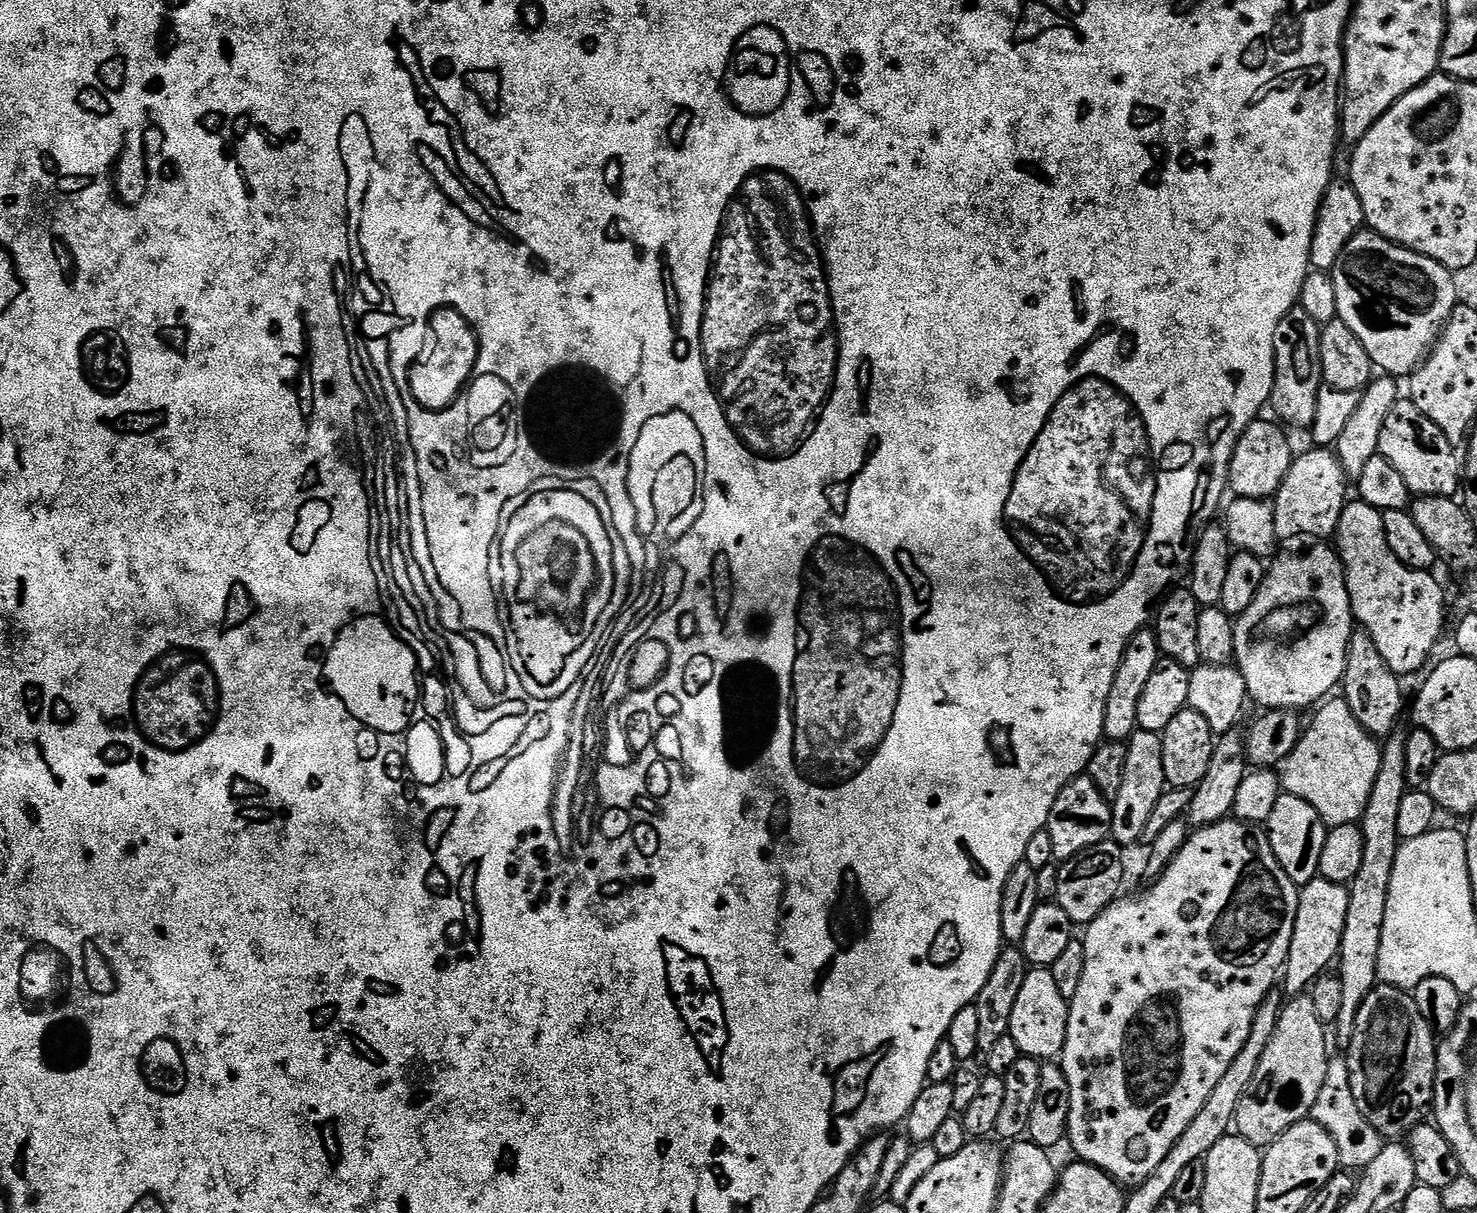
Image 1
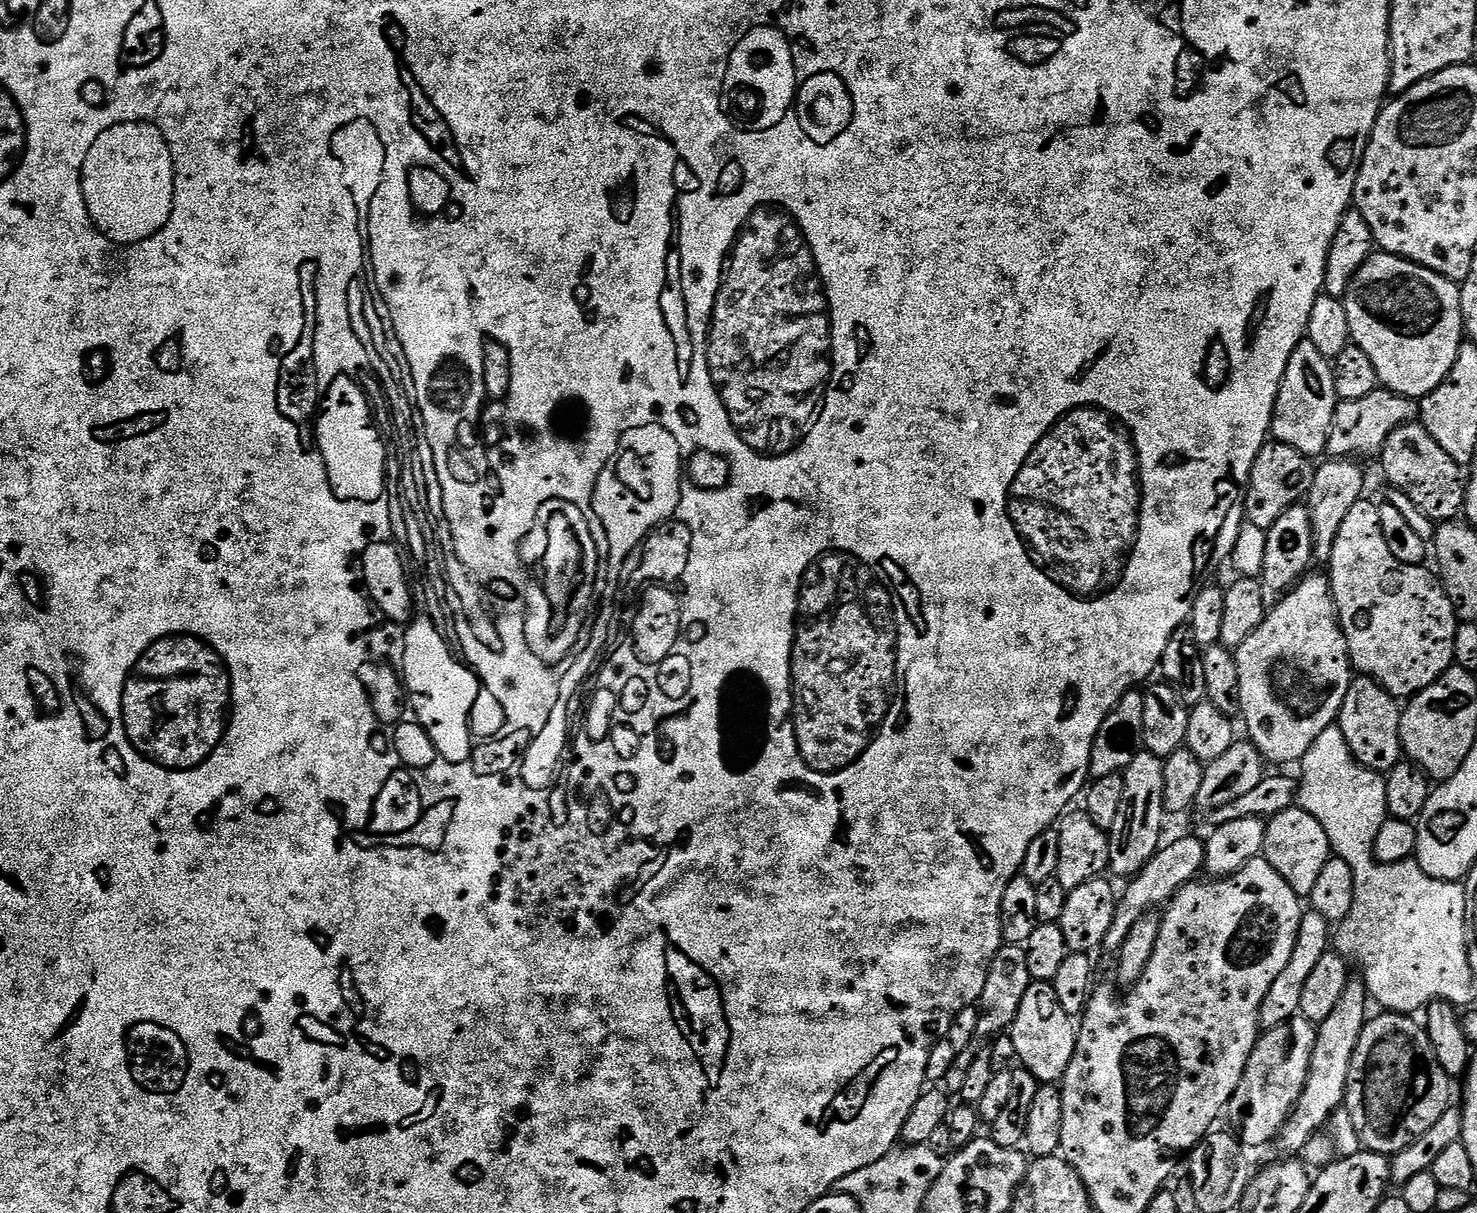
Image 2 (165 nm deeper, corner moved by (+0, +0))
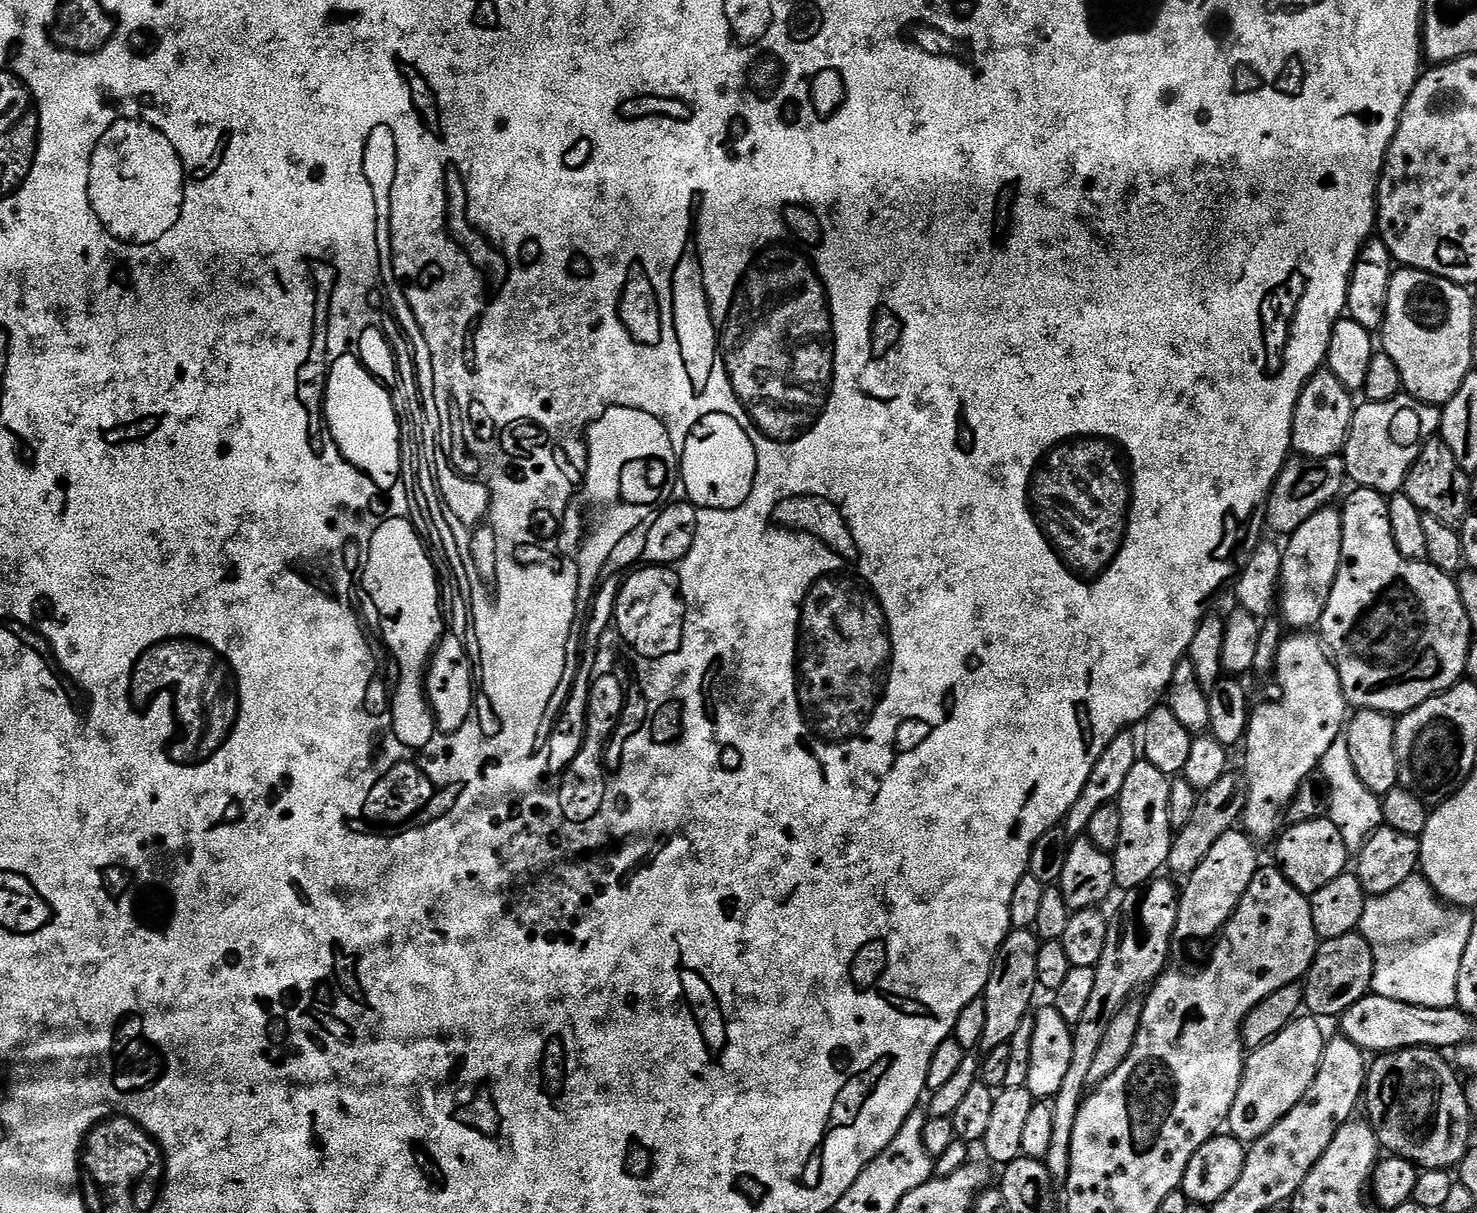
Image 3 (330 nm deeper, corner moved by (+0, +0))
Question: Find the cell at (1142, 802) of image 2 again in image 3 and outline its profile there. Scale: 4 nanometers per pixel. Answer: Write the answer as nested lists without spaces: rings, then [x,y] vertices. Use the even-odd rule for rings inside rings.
[[[1143,758],[1137,760],[1137,764],[1127,765],[1118,797],[1122,814],[1122,838],[1115,852],[1111,853],[1111,858],[1116,888],[1120,890],[1142,888],[1148,881],[1157,879],[1168,863],[1174,839],[1168,809],[1172,780],[1166,774],[1162,774],[1158,766],[1150,766],[1148,760]]]

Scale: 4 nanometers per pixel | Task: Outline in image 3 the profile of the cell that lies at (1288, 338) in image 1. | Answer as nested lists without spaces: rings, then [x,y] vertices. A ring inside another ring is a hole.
[[[1315,372],[1306,382],[1296,403],[1292,423],[1292,452],[1301,456],[1313,456],[1315,460],[1341,455],[1352,421],[1352,400],[1353,393],[1349,392],[1346,386],[1342,386],[1342,382],[1338,382],[1338,378],[1334,378],[1332,372]]]

